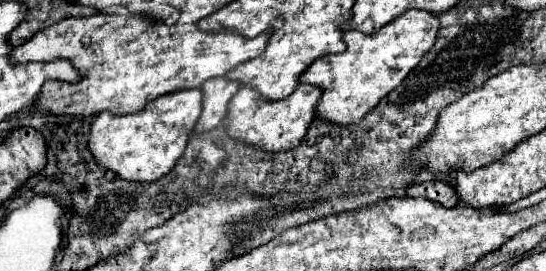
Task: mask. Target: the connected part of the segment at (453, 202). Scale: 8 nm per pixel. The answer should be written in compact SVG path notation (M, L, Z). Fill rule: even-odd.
M441 180L425 182L425 184L423 184L423 190L425 190L425 194L423 194L425 198L429 198L429 200L433 200L433 202L439 202L439 204L445 206L445 208L453 208L453 206L457 206L457 202L459 202L455 190L453 190L449 184L441 182Z

